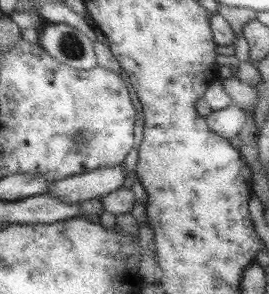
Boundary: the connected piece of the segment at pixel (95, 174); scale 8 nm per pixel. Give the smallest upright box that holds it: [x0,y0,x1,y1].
[47,163,127,204]

